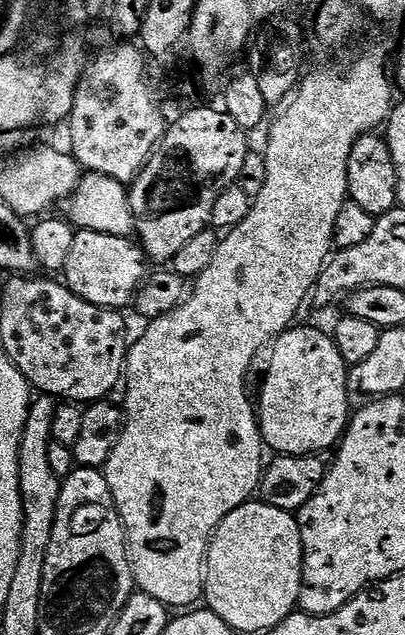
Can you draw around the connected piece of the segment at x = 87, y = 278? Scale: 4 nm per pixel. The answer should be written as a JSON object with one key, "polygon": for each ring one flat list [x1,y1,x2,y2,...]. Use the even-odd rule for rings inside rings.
{"polygon":[[77,229,62,278,75,294,82,296,82,300,107,310,123,311,124,306,133,305,136,291,144,284,144,262,146,255,143,249,131,237,119,238,103,232]]}

